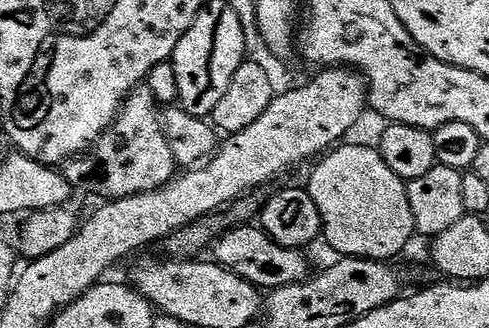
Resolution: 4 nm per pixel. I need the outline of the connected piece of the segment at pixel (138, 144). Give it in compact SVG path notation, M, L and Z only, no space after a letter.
M144 85L134 87L130 96L122 103L122 110L118 112L114 126L109 127L94 144L92 150L85 157L75 157L65 164L64 174L71 185L78 185L78 182L87 177L86 183L98 195L103 195L103 200L123 199L129 195L139 195L142 191L155 191L158 187L164 187L176 174L176 164L172 157L172 145L168 145L168 137L162 128L162 117L160 105L152 97L152 89Z

